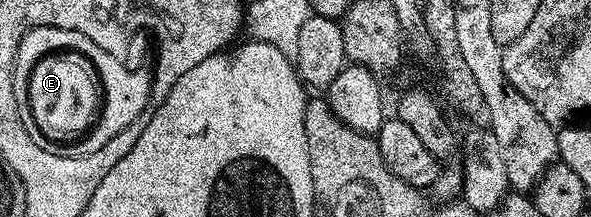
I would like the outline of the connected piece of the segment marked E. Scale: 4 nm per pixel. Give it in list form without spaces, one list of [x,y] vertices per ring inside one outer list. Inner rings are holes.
[[[57,46],[53,50],[49,50],[47,54],[41,54],[39,60],[35,62],[35,70],[29,72],[31,76],[31,82],[29,82],[29,90],[31,90],[31,106],[33,106],[33,112],[37,116],[37,122],[41,124],[47,140],[51,140],[51,154],[53,154],[53,148],[55,144],[59,142],[59,148],[61,150],[81,150],[81,156],[83,156],[83,148],[87,144],[87,140],[93,136],[93,132],[99,128],[99,122],[97,118],[93,118],[95,110],[97,110],[97,88],[99,88],[99,82],[97,82],[97,76],[93,74],[93,68],[89,66],[89,60],[91,56],[79,48],[73,48],[73,46]],[[81,117],[79,123],[72,128],[71,134],[66,134],[67,126],[74,124],[78,118]]]

